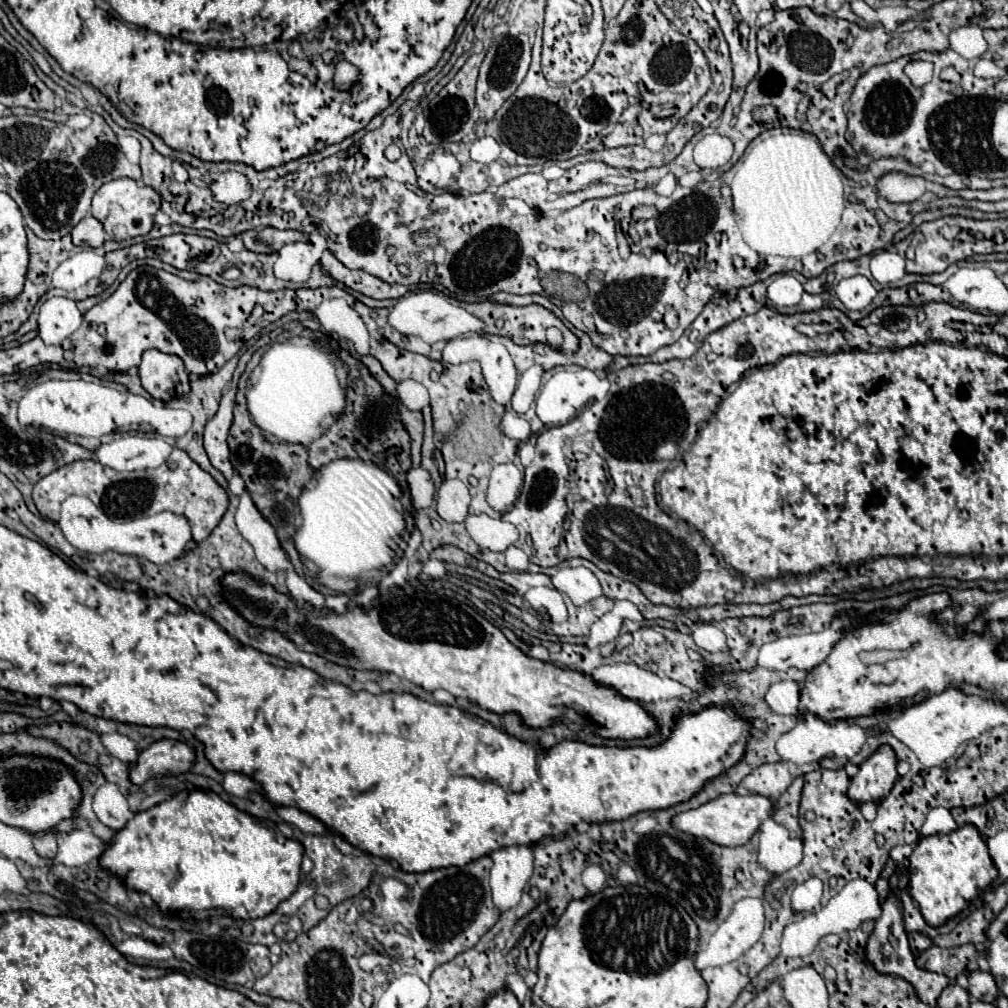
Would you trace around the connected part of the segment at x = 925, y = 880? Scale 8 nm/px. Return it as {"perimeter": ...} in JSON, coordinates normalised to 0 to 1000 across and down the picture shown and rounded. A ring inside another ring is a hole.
{"perimeter":[[[963,816],[939,828],[930,826],[912,832],[902,848],[902,854],[904,890],[912,896],[918,914],[926,920],[932,920],[936,914],[947,910],[959,900],[961,892],[969,890],[981,876],[989,872],[989,862],[983,854],[979,836]]]}

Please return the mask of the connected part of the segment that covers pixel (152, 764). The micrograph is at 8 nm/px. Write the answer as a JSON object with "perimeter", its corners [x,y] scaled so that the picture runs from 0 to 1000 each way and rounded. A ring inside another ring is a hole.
{"perimeter":[[[160,733],[142,743],[134,757],[128,759],[128,773],[134,779],[142,779],[148,771],[178,769],[191,759],[191,745],[180,735]]]}

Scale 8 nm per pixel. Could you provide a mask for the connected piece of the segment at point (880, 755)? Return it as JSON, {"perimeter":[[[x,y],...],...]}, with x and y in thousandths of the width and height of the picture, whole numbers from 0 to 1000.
{"perimeter":[[[874,739],[844,773],[842,791],[850,797],[874,795],[890,775],[890,751],[882,739]]]}

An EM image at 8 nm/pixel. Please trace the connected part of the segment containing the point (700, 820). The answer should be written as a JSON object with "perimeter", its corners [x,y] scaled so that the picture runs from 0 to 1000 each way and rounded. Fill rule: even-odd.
{"perimeter":[[[715,789],[693,803],[680,805],[668,813],[668,818],[680,826],[686,826],[693,832],[703,832],[713,838],[723,838],[731,840],[741,836],[755,820],[755,816],[769,807],[769,799],[763,791],[753,791],[753,789]]]}

